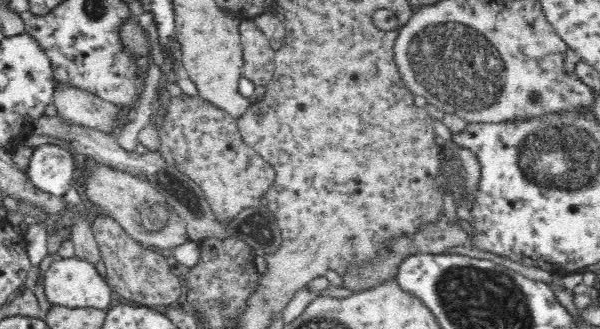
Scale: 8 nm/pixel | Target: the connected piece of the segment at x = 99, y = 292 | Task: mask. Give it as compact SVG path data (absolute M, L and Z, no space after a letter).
M77 254L65 258L60 257L52 262L45 270L43 288L45 296L52 306L107 309L113 304L114 291L111 290L111 285L105 282L105 278L97 272L95 264L77 257Z

